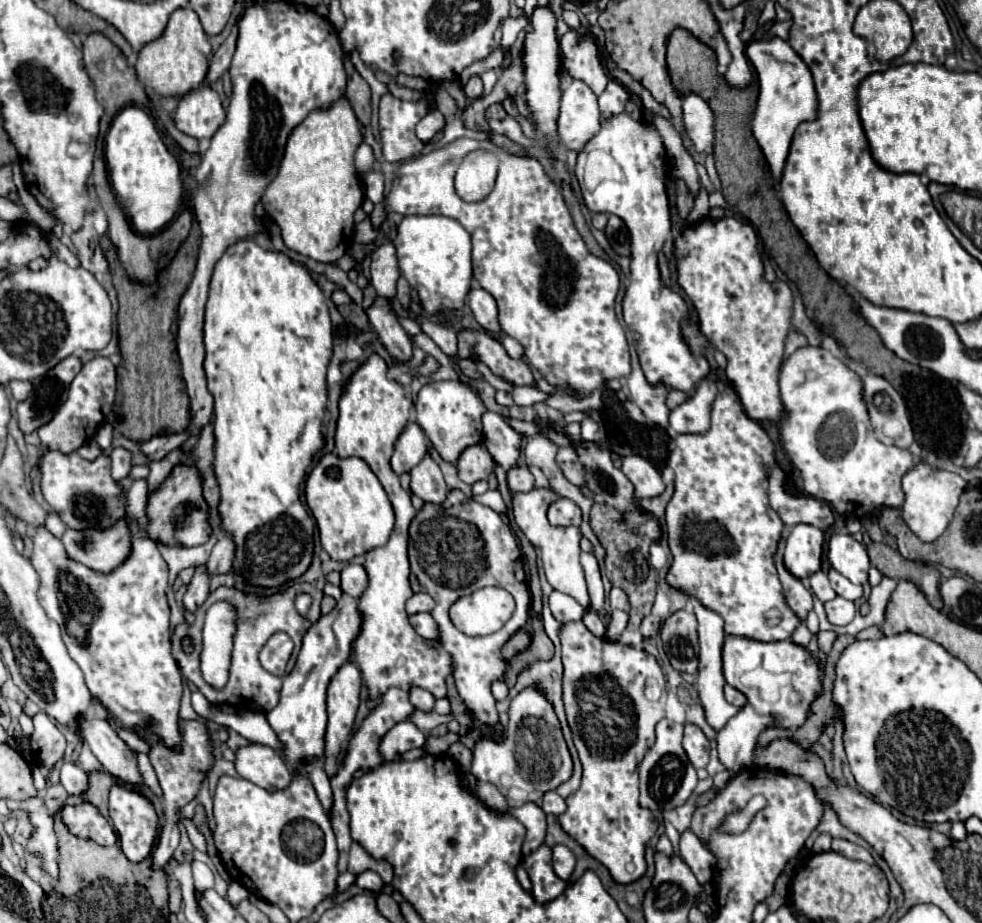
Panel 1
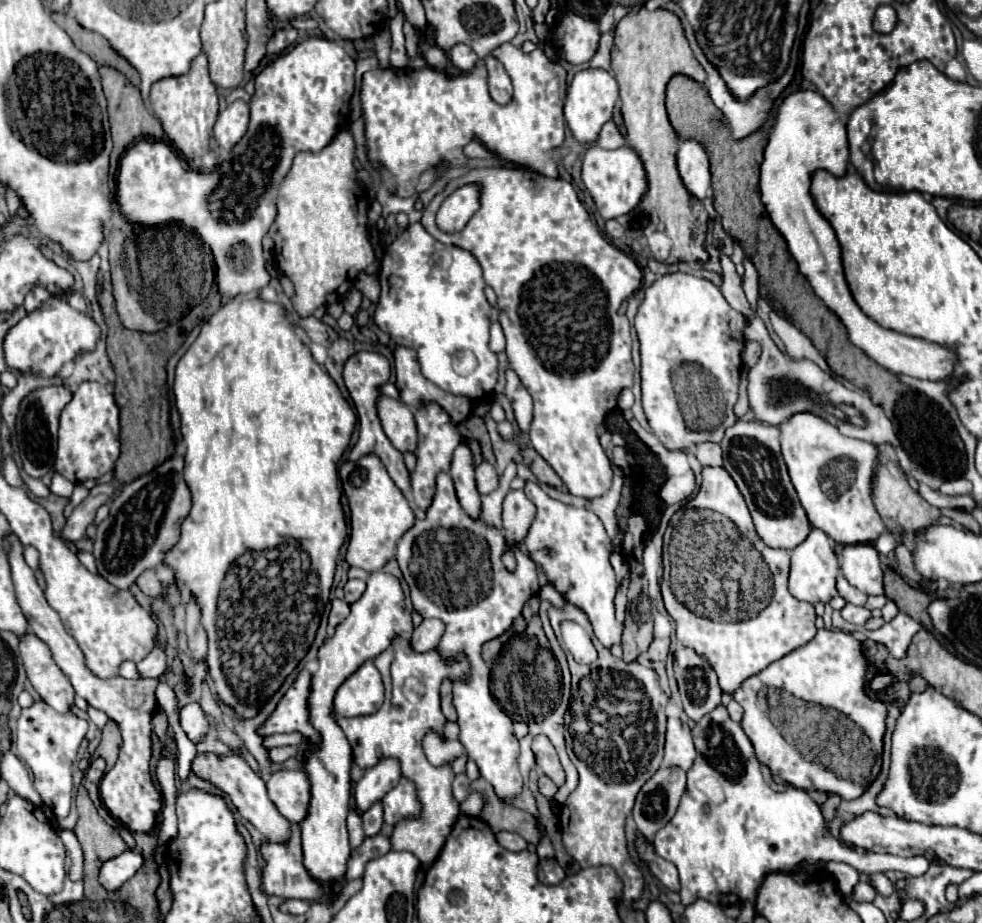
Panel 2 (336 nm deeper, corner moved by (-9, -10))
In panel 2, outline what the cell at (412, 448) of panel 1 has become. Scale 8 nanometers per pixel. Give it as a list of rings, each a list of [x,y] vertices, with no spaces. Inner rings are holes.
[[[380,396],[378,400],[378,416],[382,422],[382,428],[386,436],[390,438],[392,446],[396,450],[404,452],[416,452],[416,424],[414,424],[414,414],[406,404],[400,400]]]

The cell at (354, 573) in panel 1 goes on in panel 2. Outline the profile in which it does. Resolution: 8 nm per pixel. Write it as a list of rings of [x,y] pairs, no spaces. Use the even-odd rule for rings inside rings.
[[[348,580],[346,586],[344,586],[344,594],[346,594],[344,600],[348,604],[352,604],[352,602],[356,602],[364,594],[364,590],[366,590],[366,582],[364,580]]]

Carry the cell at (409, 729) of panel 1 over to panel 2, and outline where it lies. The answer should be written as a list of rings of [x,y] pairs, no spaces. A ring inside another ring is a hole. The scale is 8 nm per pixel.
[[[384,758],[376,766],[368,768],[354,786],[358,812],[368,810],[374,802],[382,800],[382,796],[390,792],[390,788],[394,788],[394,784],[398,784],[400,778],[402,778],[402,768],[396,758]]]

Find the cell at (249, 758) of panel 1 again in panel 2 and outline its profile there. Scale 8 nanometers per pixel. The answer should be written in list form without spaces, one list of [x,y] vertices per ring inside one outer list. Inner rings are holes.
[[[278,770],[266,782],[268,798],[290,822],[302,822],[308,812],[310,780],[302,770]]]

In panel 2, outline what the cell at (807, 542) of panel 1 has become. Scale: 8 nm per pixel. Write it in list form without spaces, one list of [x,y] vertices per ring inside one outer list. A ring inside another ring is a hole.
[[[814,528],[810,532],[810,536],[792,550],[792,566],[790,566],[790,580],[788,580],[790,594],[794,598],[806,600],[810,604],[816,604],[816,602],[826,604],[834,596],[838,596],[838,590],[836,590],[838,570],[840,568],[838,568],[836,554],[832,550],[832,540],[826,536],[826,532]]]

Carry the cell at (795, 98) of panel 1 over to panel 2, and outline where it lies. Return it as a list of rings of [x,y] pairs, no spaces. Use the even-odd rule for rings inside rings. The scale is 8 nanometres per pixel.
[[[798,90],[786,96],[778,108],[776,122],[768,136],[768,146],[764,150],[760,194],[766,212],[784,236],[790,254],[798,262],[800,272],[812,284],[816,296],[822,298],[822,302],[844,322],[854,346],[862,348],[872,360],[894,374],[906,374],[932,382],[952,378],[958,364],[958,354],[952,348],[882,328],[858,308],[856,300],[850,294],[842,272],[840,244],[836,240],[836,234],[828,220],[824,220],[824,216],[816,210],[810,196],[812,172],[818,168],[826,168],[834,176],[842,176],[848,170],[848,156],[850,152],[846,126],[840,122],[832,104],[822,94],[814,90]]]

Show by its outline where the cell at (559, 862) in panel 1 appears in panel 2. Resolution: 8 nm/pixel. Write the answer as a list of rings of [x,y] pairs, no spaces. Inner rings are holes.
[[[542,860],[538,866],[538,878],[542,884],[560,884],[566,874],[556,860]]]

